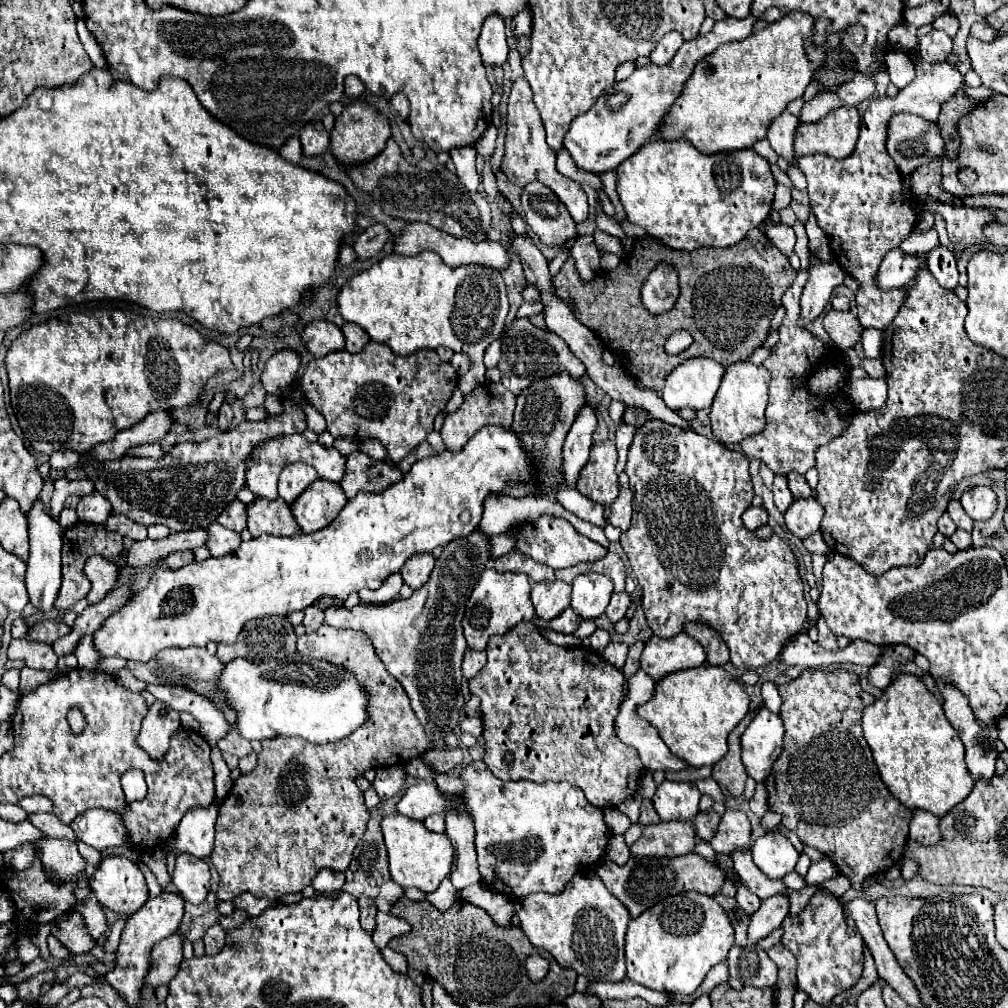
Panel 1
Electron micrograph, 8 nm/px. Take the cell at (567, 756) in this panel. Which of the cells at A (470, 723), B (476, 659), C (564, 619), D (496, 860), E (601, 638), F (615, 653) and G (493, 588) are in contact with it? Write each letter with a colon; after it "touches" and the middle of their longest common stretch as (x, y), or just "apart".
A: touches (482, 723)
B: touches (482, 667)
C: touches (535, 624)
D: touches (541, 782)
E: touches (592, 649)
F: touches (609, 662)
G: touches (505, 632)

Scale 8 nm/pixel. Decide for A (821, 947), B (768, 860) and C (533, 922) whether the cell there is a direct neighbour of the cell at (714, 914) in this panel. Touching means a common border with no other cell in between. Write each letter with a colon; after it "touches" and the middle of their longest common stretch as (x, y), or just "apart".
A: apart
B: apart
C: touches (624, 948)

